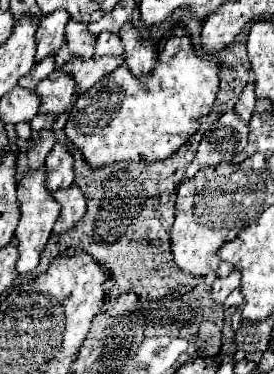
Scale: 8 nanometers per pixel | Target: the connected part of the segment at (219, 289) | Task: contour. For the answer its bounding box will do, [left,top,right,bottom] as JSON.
[211,271,241,303]

